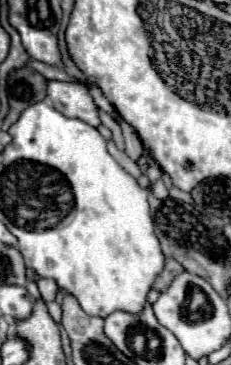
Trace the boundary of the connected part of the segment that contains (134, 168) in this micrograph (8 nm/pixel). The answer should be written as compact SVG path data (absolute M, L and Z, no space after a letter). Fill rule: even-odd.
M108 141L108 151L110 151L110 155L112 155L112 157L114 157L114 159L116 159L116 161L118 161L118 163L120 163L132 177L136 177L136 179L140 177L140 167L138 167L138 165L124 153L124 151L116 149L112 141Z

